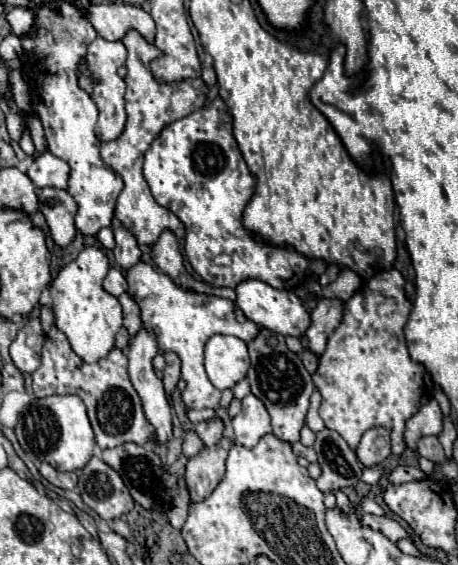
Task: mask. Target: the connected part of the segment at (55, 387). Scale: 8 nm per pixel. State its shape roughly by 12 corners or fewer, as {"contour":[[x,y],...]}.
{"contour":[[46,333],[36,397],[74,393],[100,449],[152,439],[120,349],[84,363]]}

